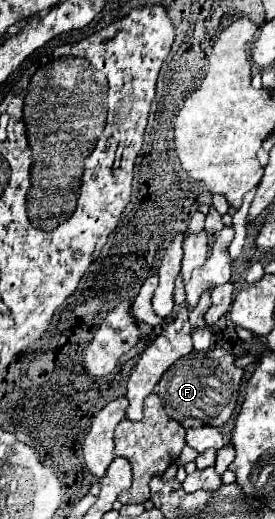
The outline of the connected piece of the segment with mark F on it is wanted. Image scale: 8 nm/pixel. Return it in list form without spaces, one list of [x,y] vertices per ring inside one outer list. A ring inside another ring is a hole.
[[[209,349],[209,351],[191,351],[189,355],[175,361],[155,385],[153,393],[161,399],[167,415],[189,427],[223,427],[235,413],[239,399],[239,385],[243,381],[245,369],[235,365],[235,353],[227,349]]]

